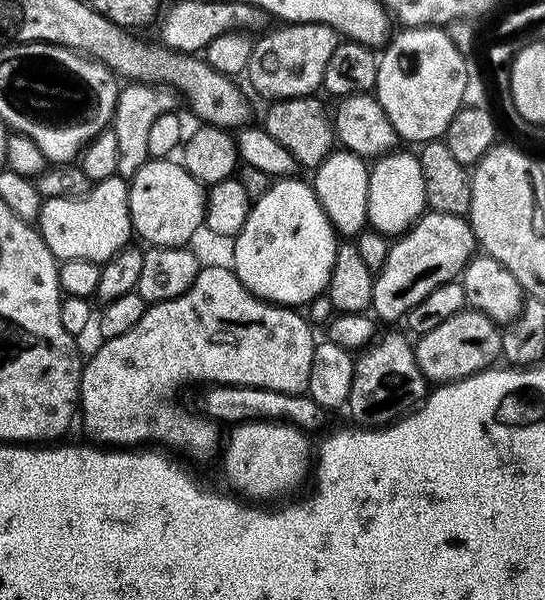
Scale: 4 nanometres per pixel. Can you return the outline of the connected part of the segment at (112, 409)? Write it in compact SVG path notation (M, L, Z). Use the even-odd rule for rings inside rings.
M204 267L184 295L150 304L145 317L141 317L129 333L102 340L91 359L89 355L83 364L77 404L81 423L83 419L83 431L91 438L88 440L92 444L106 445L111 449L162 445L172 452L184 451L195 459L207 459L214 451L216 454L220 450L220 424L190 410L174 407L171 398L175 390L185 386L187 379L204 379L202 382L207 385L249 385L290 395L306 392L317 342L313 332L311 323L298 310L267 303L249 293L232 268Z

